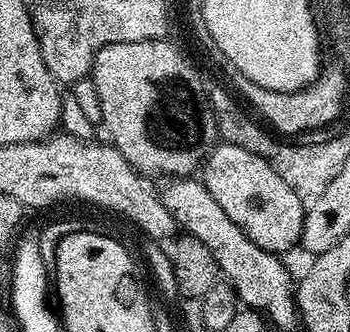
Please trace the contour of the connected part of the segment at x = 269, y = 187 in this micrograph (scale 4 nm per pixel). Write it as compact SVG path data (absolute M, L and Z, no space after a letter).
M224 142L217 145L203 163L202 181L210 196L218 200L222 212L226 212L258 248L280 256L283 250L299 243L306 202L278 176L269 159Z

